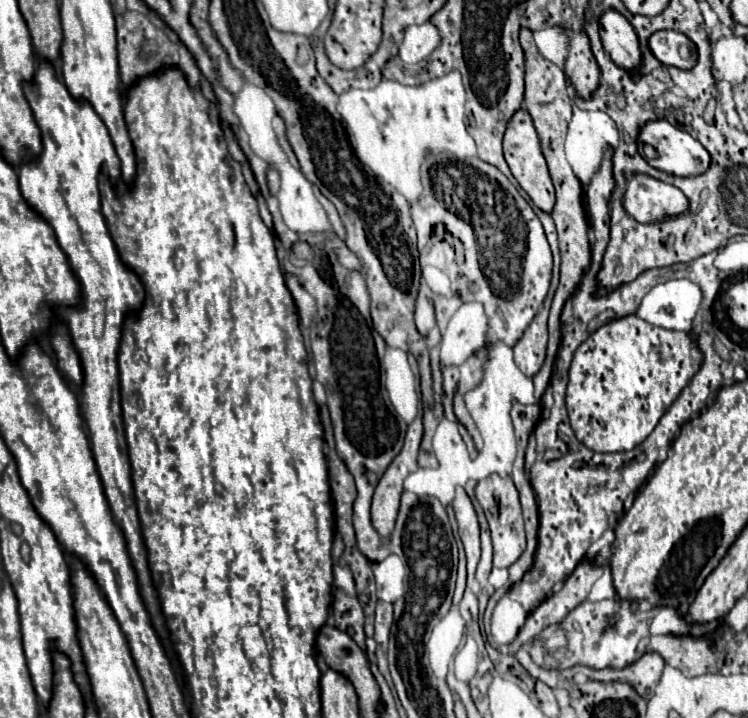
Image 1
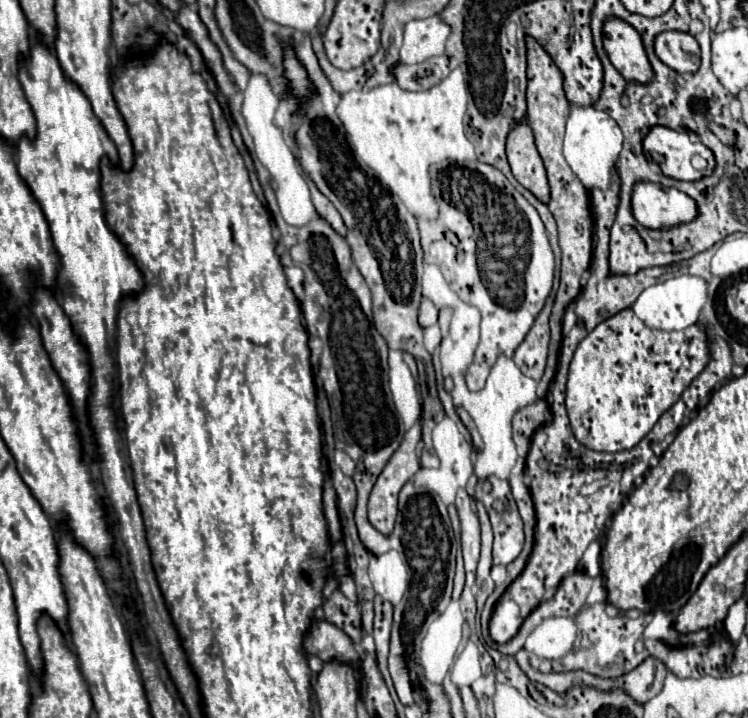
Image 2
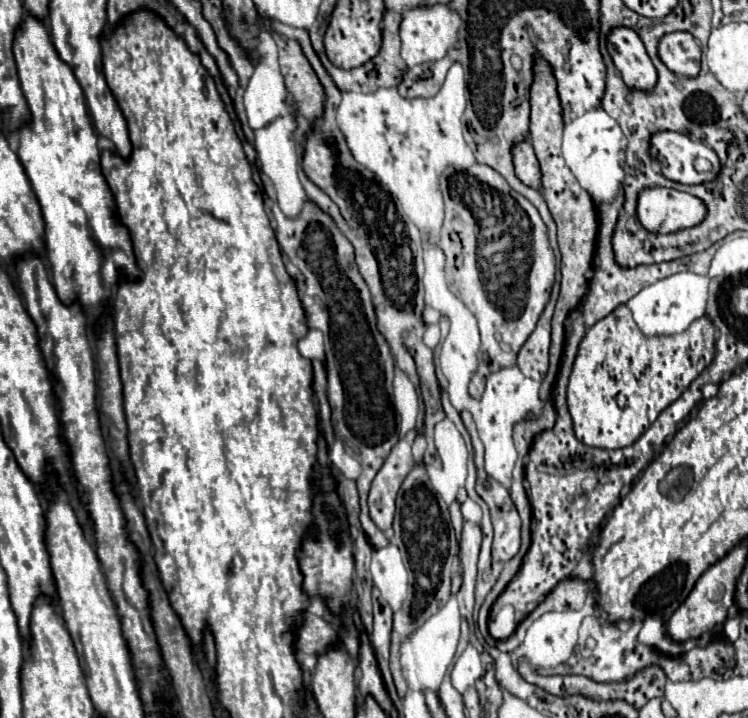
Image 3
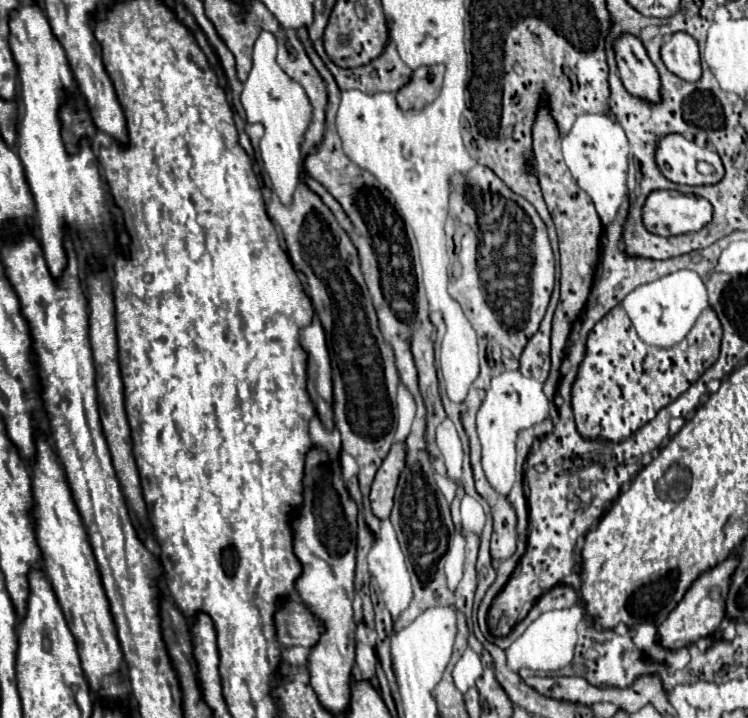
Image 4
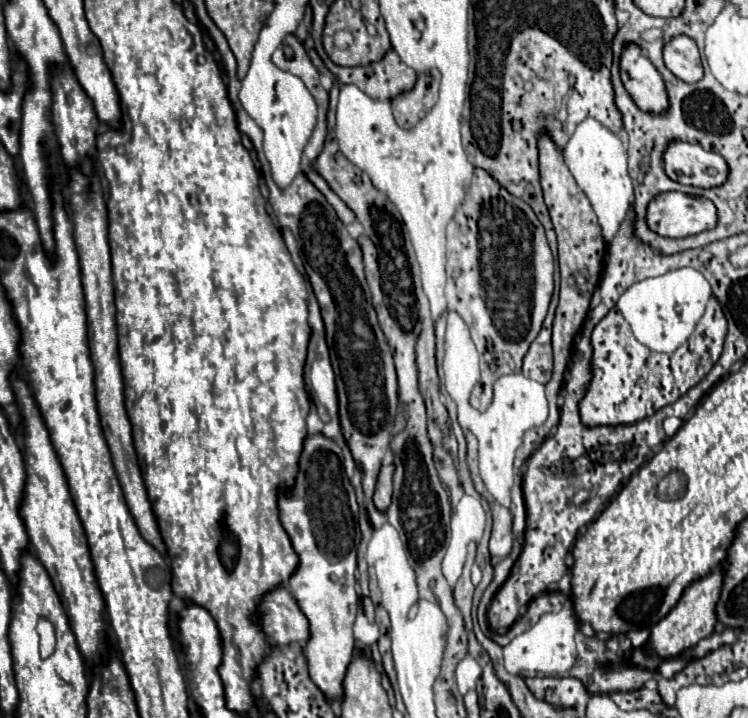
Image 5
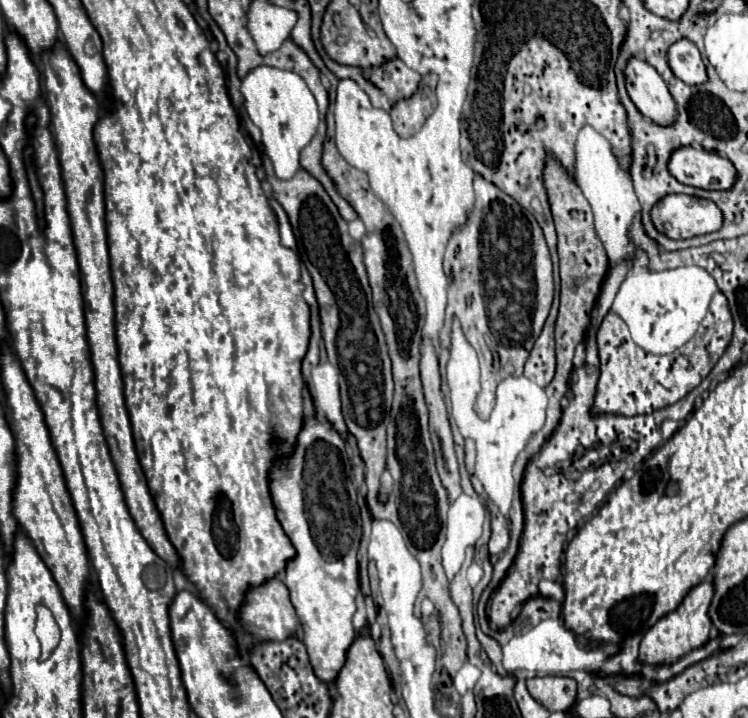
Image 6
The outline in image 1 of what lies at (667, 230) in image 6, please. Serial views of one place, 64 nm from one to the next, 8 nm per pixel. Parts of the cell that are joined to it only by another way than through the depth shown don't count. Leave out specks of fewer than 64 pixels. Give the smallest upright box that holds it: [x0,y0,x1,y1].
[624,174,688,222]

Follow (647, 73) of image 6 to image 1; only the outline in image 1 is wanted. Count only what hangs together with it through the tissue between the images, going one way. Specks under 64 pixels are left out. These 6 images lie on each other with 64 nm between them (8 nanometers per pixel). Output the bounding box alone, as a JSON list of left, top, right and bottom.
[600,10,640,68]

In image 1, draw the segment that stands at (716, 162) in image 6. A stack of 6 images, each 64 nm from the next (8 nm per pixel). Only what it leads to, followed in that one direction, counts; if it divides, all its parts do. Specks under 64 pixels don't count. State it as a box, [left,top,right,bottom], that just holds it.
[638,120,710,176]

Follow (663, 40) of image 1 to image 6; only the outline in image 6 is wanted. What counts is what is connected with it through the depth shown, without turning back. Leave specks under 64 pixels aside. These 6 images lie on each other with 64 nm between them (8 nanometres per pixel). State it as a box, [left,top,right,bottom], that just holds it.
[668,38,708,86]

